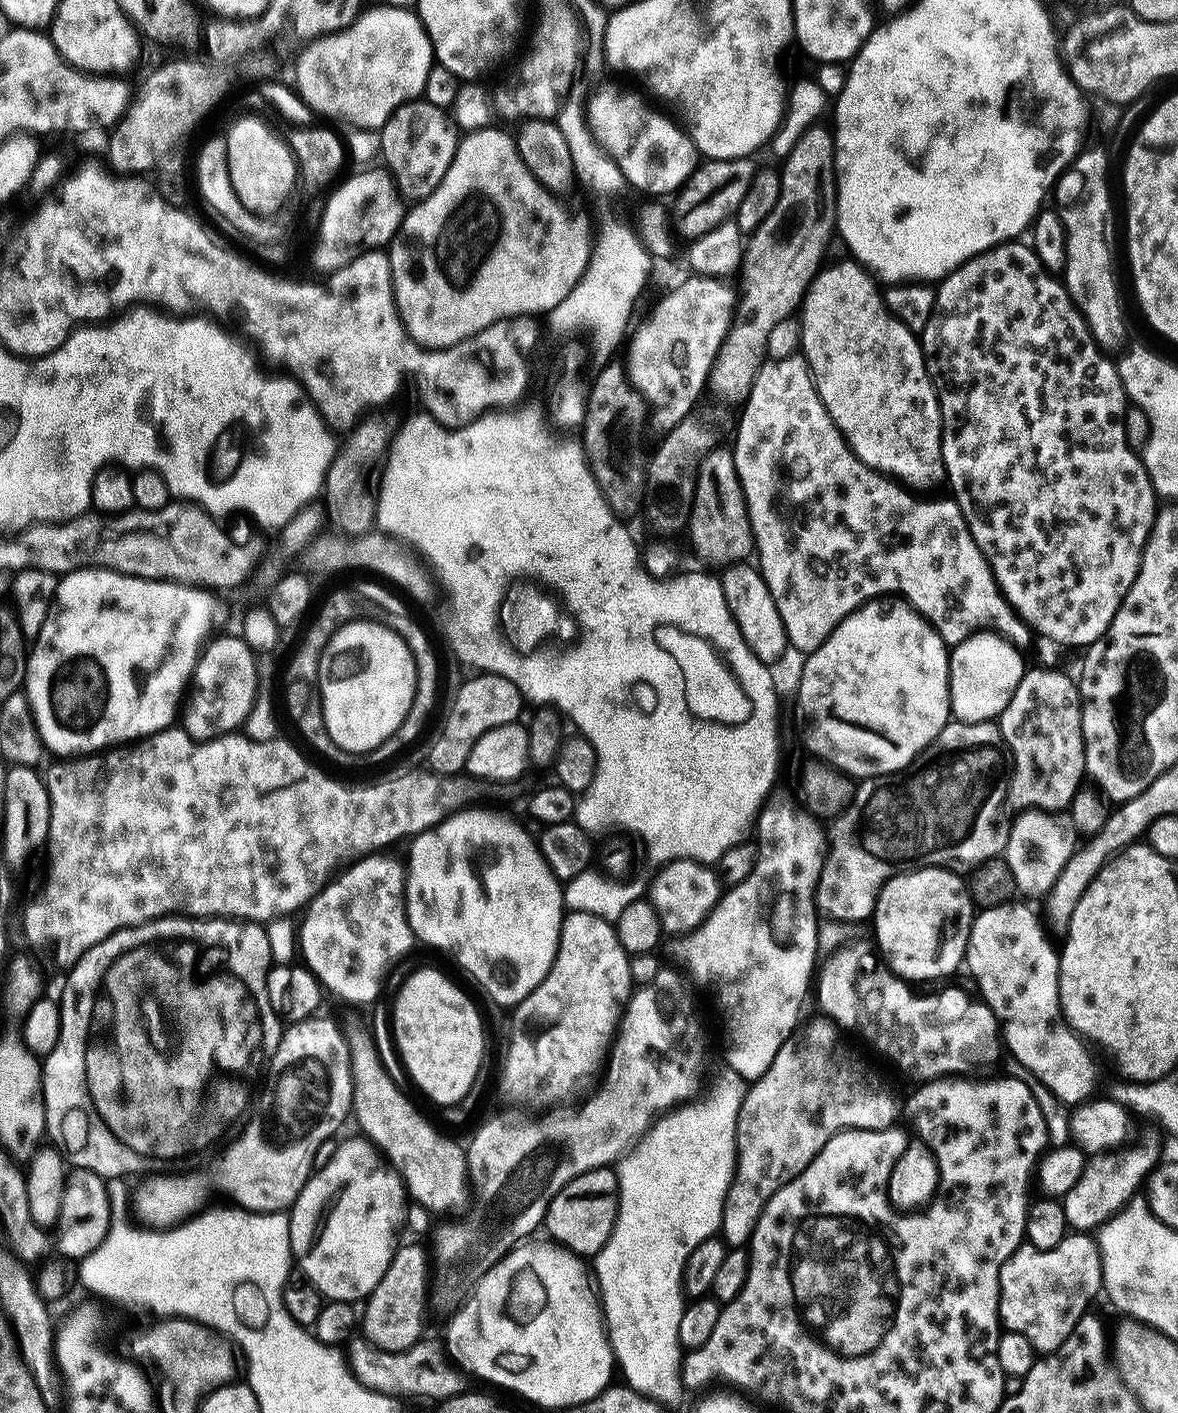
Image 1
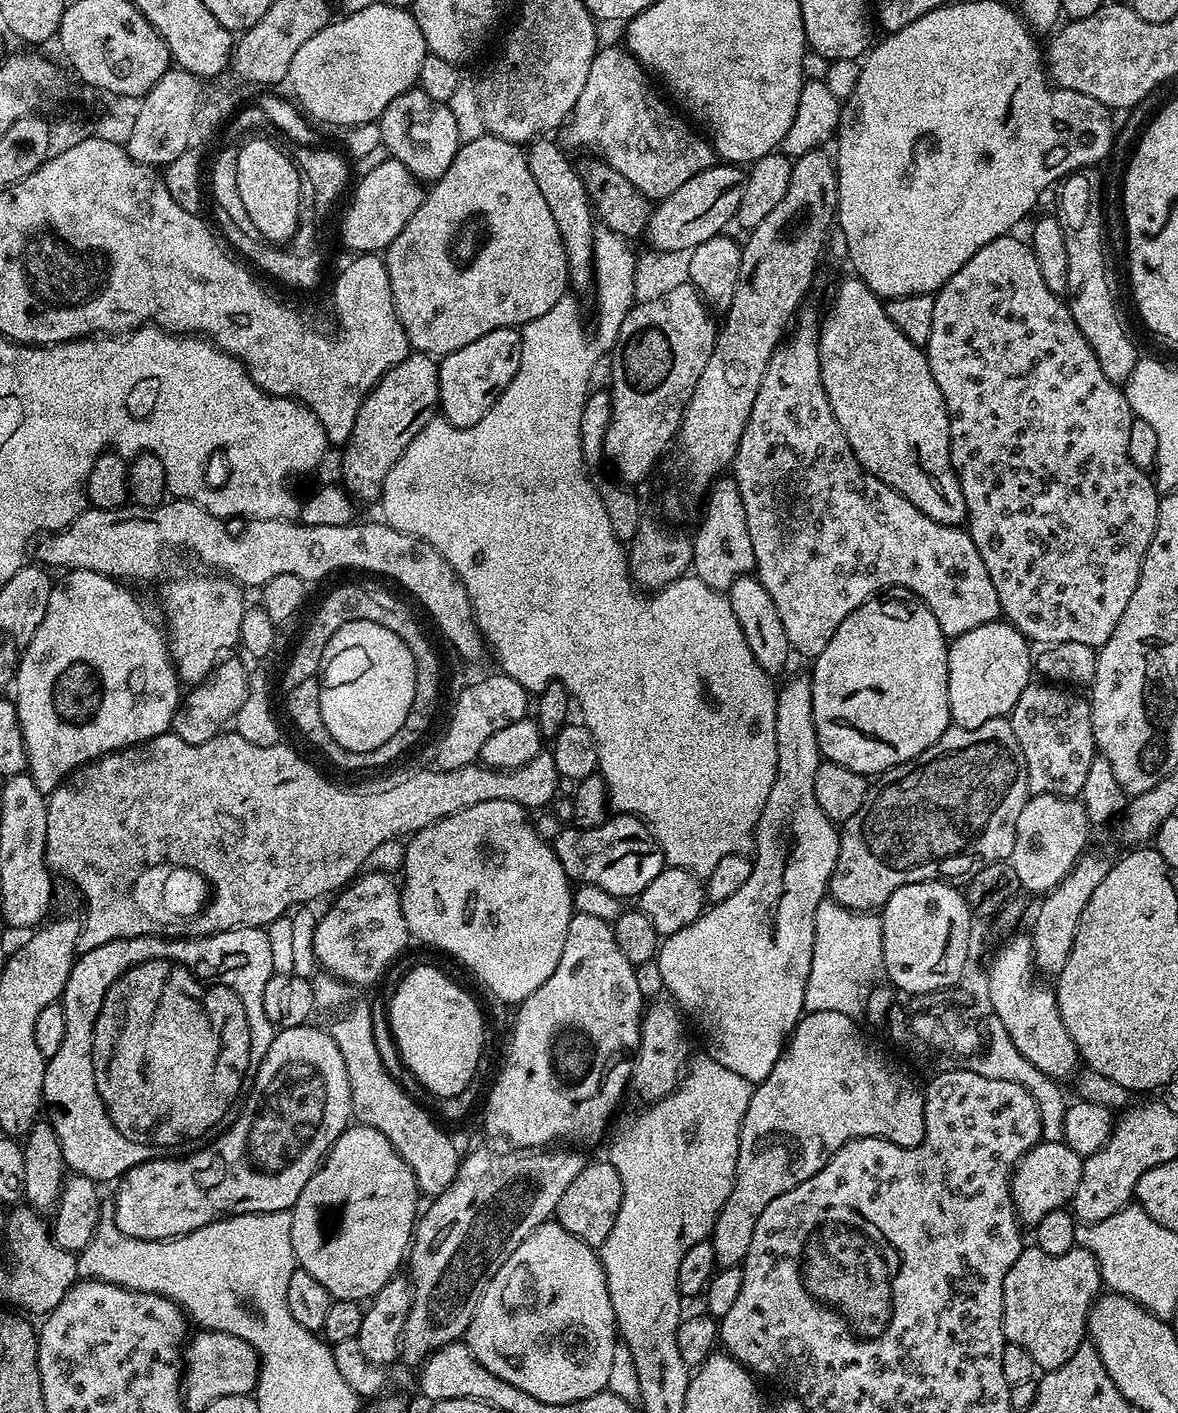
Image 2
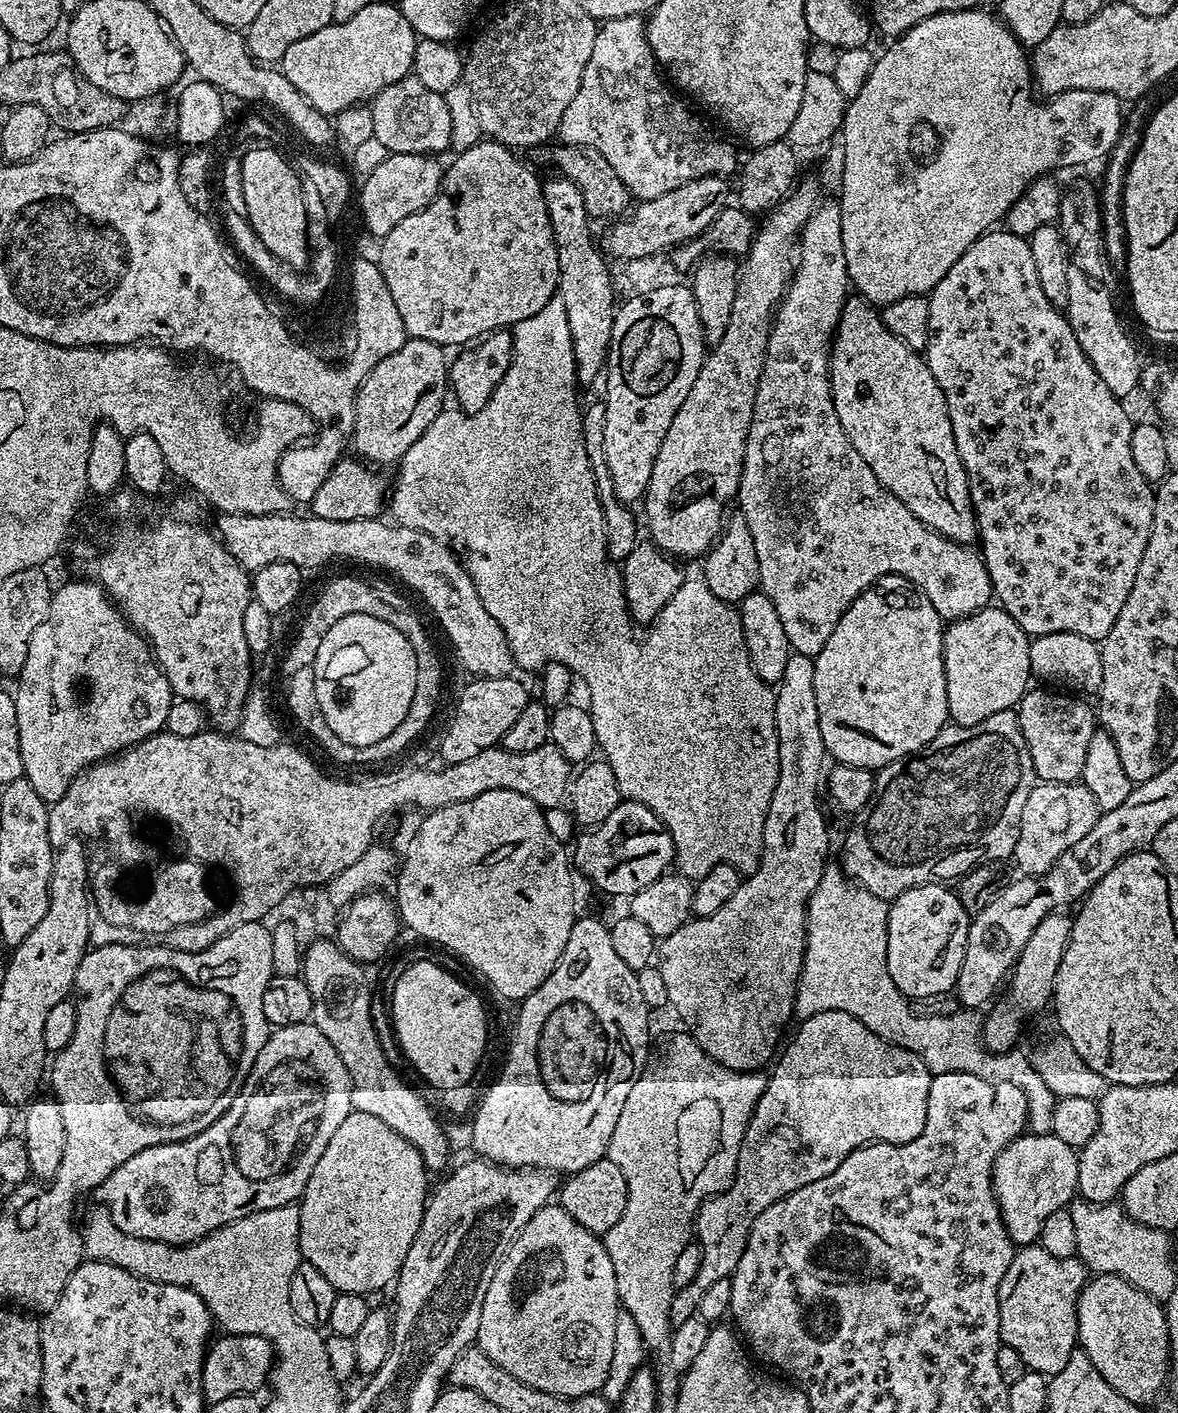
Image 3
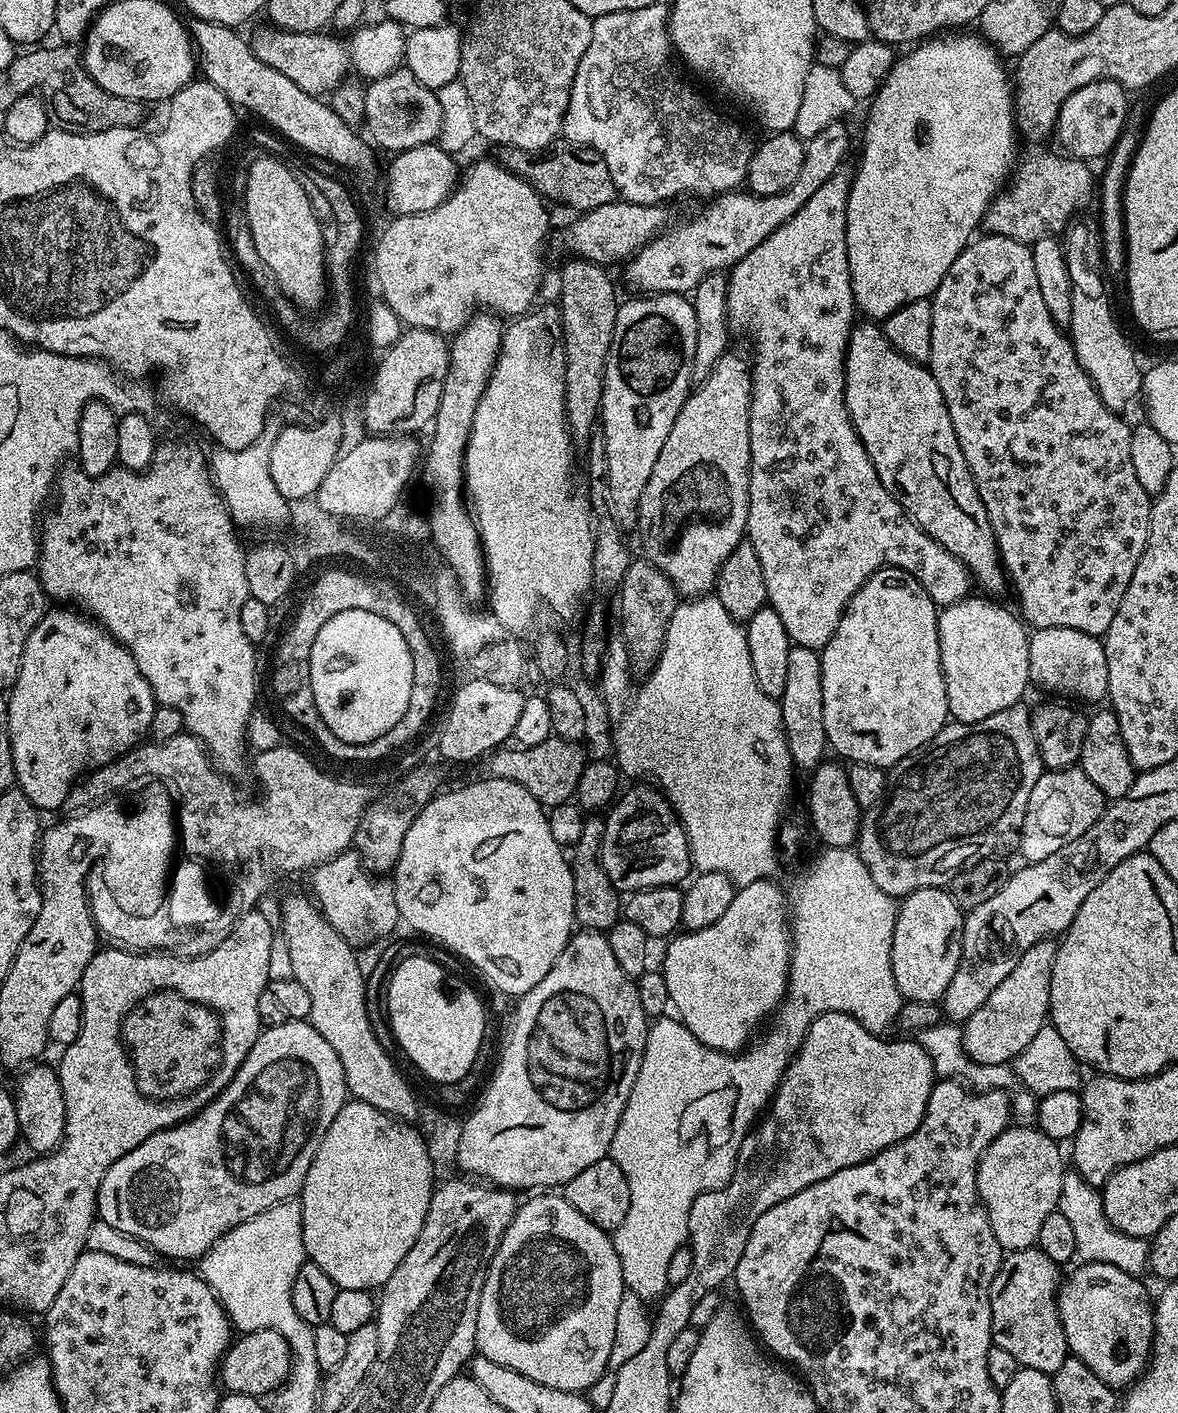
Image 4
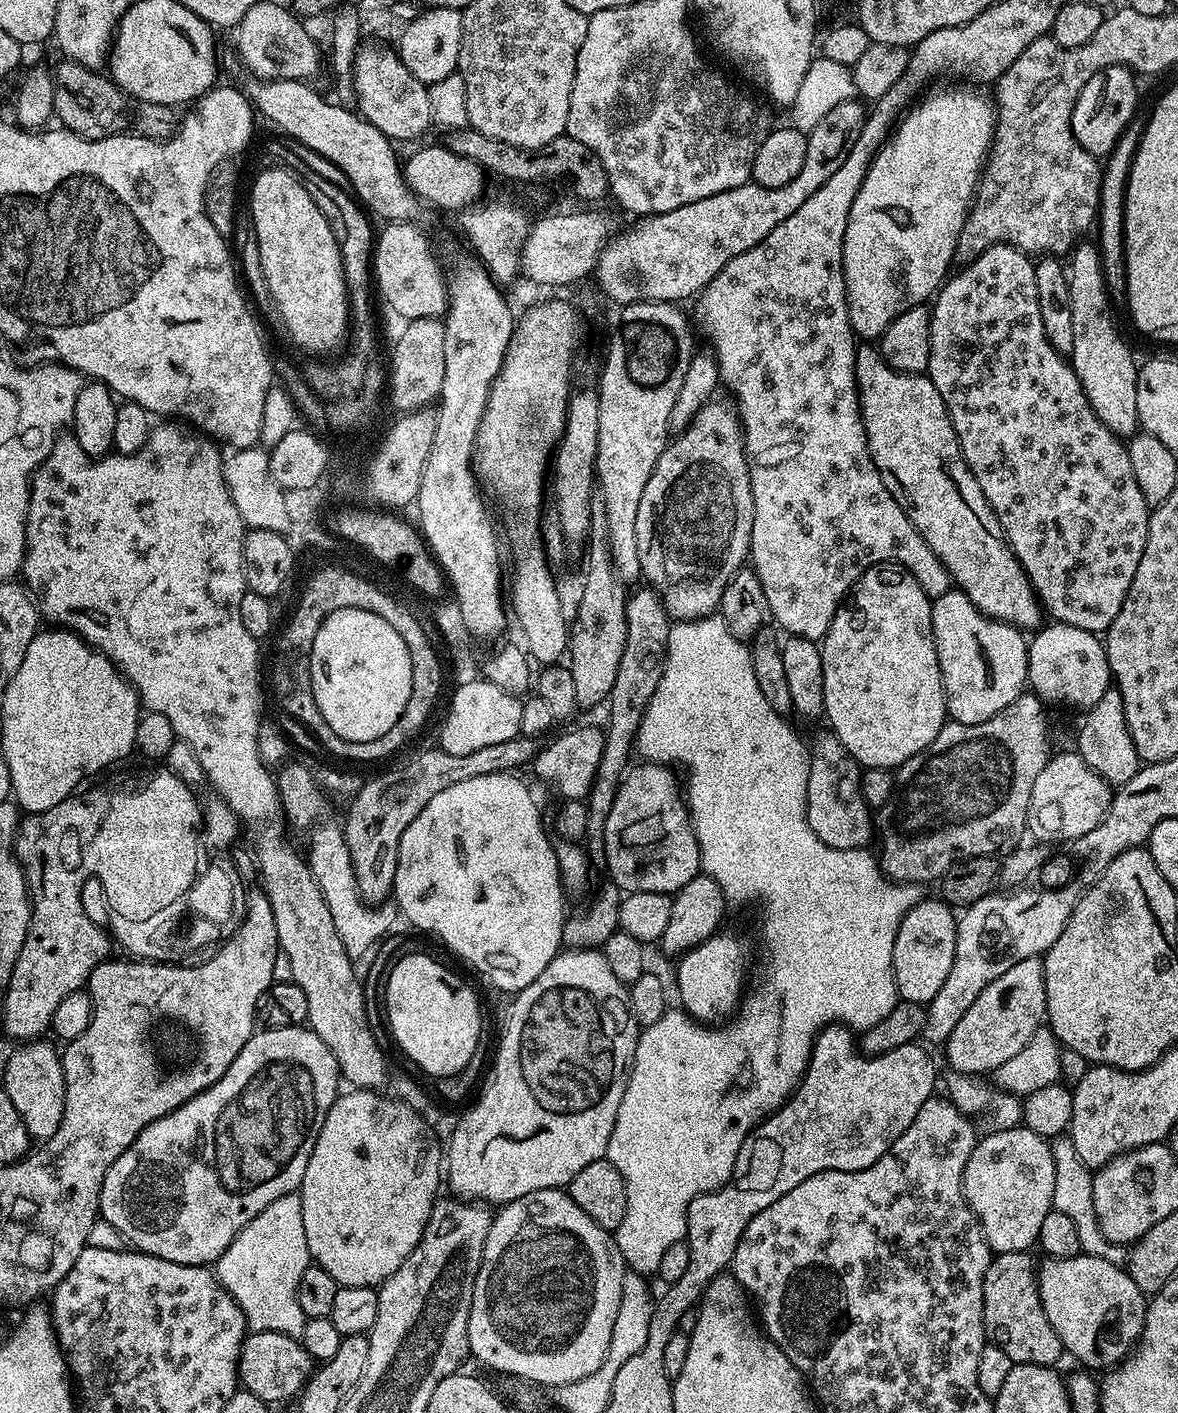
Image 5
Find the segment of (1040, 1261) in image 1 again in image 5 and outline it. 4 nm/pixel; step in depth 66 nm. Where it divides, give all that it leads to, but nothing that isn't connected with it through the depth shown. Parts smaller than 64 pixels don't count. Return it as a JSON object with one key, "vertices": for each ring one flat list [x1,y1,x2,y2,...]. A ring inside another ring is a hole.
{"vertices":[[1002,1252,993,1255,984,1279,984,1335,987,1343,1006,1350,1013,1365,1033,1364,1052,1366,1062,1356,1060,1339,1046,1318,1042,1308,1042,1298,1036,1285,1037,1261,1032,1261,1033,1253]]}

